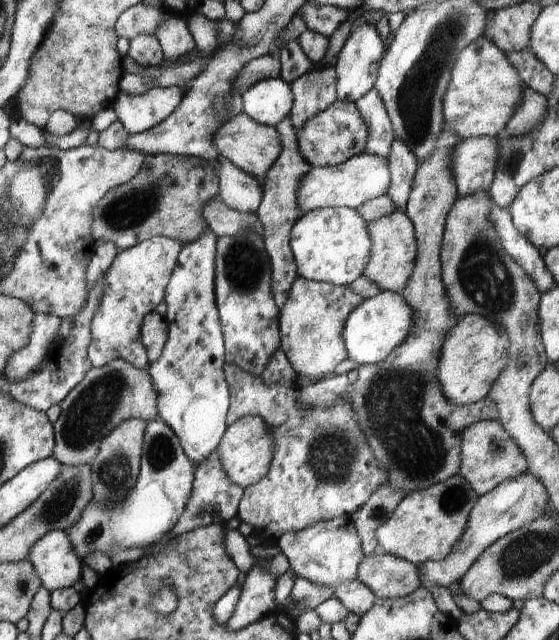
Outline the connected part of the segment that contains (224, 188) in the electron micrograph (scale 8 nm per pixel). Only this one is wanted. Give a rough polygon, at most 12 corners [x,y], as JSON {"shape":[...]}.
{"shape":[[218,152],[220,200],[256,213],[263,187]]}

